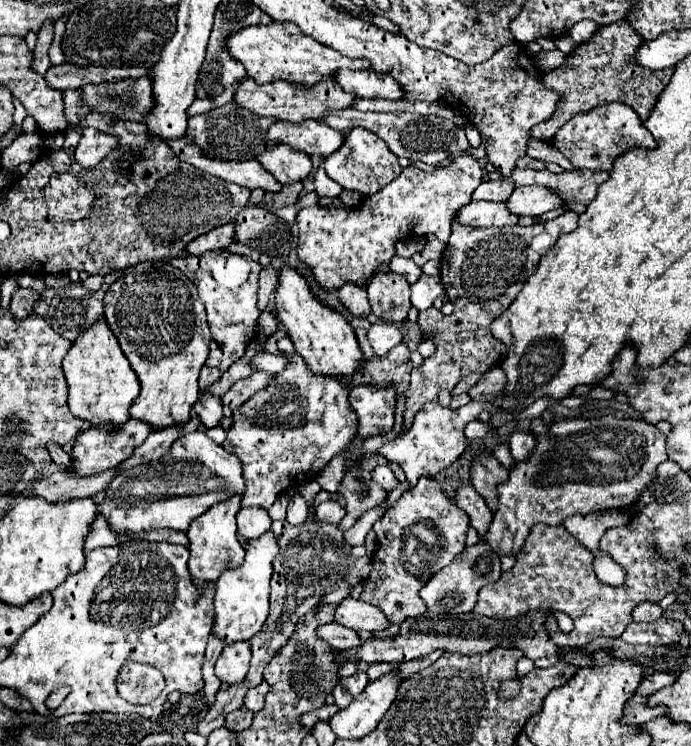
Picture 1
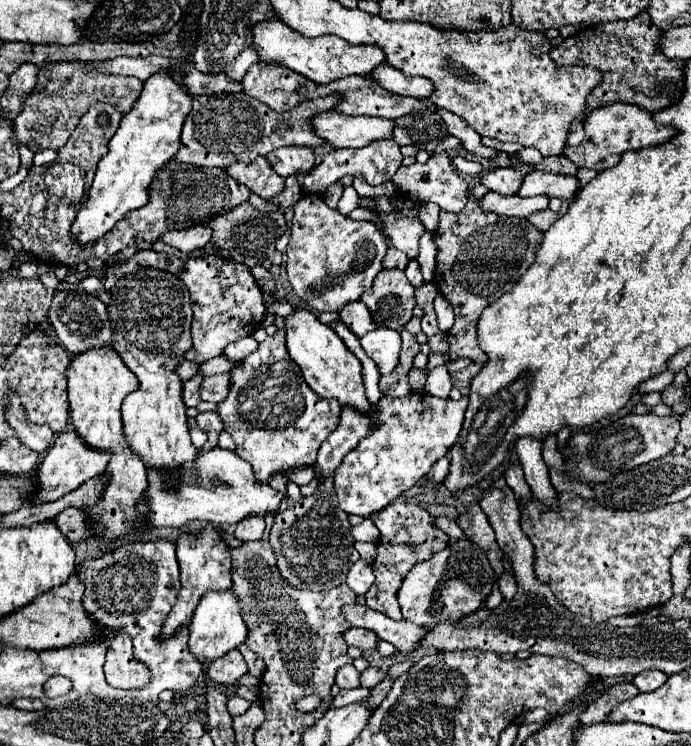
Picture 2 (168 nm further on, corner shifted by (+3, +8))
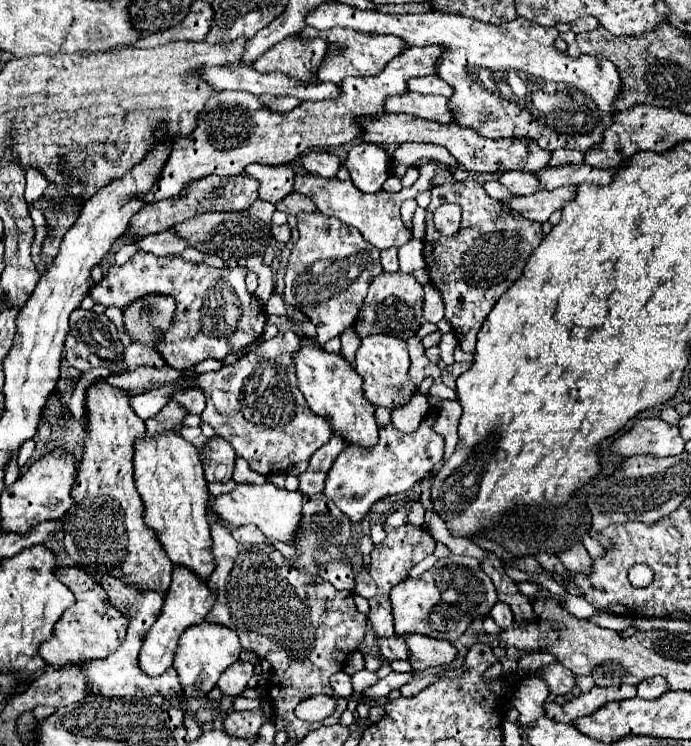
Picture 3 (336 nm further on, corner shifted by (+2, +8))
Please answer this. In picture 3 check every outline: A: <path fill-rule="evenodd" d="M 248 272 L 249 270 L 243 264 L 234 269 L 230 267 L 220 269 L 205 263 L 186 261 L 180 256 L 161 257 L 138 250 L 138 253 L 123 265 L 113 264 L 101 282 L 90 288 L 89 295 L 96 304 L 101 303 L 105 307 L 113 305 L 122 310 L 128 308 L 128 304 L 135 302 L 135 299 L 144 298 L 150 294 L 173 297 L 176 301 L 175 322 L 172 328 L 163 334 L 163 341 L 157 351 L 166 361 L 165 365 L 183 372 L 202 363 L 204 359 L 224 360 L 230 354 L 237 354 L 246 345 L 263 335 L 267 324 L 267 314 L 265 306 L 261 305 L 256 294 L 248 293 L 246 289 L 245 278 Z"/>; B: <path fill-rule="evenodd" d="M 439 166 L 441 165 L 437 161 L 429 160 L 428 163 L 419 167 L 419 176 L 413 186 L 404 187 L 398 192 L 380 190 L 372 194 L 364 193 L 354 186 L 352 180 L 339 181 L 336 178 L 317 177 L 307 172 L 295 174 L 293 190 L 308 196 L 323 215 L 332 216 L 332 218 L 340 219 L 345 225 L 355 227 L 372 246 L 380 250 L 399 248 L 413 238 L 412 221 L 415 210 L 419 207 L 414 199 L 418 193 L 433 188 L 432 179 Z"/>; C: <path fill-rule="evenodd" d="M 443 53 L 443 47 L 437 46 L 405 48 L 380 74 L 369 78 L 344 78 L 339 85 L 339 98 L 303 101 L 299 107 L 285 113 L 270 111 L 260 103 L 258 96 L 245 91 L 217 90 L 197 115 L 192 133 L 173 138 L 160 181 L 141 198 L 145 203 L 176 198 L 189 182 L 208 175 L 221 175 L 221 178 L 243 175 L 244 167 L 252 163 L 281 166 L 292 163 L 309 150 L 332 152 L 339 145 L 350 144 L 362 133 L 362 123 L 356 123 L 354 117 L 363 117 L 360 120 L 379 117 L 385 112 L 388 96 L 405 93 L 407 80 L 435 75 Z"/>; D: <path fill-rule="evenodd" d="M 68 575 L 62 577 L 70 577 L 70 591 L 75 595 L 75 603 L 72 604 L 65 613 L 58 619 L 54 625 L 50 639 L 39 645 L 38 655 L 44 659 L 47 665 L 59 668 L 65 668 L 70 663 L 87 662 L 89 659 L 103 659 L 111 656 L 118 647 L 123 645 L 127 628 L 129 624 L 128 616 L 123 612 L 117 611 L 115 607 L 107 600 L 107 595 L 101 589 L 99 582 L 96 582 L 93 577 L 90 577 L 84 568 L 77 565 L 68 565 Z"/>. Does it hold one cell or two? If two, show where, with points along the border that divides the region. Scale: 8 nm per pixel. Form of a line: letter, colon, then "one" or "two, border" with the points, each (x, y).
A: one
B: two, border (413, 199), (407, 198), (399, 208), (401, 222), (410, 230)
C: one
D: one

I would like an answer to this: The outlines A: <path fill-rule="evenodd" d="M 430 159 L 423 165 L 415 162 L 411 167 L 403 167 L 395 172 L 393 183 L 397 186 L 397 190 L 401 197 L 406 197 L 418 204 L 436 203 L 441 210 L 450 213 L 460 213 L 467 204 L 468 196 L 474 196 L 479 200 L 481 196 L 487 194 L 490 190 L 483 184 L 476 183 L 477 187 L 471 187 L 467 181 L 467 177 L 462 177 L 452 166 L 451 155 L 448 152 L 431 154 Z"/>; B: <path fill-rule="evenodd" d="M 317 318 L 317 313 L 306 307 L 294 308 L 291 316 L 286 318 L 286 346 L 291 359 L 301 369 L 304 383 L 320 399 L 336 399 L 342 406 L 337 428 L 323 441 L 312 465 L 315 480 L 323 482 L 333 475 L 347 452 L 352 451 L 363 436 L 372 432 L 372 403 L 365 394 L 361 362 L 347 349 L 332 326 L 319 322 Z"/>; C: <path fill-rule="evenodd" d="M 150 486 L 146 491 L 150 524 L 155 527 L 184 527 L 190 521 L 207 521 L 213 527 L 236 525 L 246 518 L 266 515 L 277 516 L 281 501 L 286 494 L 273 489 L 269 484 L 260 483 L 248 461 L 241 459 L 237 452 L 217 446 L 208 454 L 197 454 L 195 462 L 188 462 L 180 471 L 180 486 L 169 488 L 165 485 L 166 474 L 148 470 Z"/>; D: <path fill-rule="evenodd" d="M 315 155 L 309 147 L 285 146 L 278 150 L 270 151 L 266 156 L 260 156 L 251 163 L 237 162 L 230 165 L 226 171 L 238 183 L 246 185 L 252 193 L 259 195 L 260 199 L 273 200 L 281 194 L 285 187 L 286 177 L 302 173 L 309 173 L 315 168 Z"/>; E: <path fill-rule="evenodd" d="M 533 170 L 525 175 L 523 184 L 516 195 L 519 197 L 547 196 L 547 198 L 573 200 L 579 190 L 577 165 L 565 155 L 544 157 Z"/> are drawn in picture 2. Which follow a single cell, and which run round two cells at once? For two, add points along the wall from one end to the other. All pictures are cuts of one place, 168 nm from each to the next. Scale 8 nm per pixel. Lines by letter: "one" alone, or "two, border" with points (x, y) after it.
A: one
B: two, border (342, 407), (346, 406), (360, 413), (371, 410)
C: one
D: two, border (266, 156), (270, 166), (285, 178)
E: two, border (533, 170), (542, 169), (575, 176)

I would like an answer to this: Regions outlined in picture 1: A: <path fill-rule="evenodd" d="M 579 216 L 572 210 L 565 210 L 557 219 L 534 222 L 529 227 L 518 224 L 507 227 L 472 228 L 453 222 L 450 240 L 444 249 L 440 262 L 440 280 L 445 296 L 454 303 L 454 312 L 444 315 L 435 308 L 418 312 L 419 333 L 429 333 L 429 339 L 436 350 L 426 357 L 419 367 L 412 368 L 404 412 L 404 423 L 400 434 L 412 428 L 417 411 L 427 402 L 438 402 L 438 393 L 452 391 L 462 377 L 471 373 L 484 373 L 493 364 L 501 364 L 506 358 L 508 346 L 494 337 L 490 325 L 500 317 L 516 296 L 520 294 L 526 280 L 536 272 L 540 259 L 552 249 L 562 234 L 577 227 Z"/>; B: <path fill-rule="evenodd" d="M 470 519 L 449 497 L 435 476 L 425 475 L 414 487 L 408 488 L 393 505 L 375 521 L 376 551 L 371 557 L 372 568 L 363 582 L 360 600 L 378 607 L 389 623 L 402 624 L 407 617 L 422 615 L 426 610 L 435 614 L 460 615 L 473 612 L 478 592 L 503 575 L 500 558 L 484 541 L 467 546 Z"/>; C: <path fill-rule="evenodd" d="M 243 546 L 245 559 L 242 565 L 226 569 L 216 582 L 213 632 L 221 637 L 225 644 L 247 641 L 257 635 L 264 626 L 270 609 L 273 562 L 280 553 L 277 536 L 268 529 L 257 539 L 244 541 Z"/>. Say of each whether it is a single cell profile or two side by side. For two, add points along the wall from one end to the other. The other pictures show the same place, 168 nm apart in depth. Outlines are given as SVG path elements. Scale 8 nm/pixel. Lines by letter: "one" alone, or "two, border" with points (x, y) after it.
A: one
B: two, border (467, 546), (448, 564), (438, 570), (419, 591), (419, 595), (427, 609)
C: one

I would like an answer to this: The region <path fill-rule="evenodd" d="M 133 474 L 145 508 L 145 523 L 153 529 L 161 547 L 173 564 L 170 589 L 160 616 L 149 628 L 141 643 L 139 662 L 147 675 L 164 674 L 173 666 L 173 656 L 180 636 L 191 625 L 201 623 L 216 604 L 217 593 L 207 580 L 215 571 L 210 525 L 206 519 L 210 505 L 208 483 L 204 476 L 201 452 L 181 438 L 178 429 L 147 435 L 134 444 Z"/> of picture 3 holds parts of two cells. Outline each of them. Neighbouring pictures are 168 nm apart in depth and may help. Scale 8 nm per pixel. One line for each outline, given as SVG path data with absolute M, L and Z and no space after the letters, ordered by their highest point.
M178 429L164 431L162 434L147 435L138 439L134 444L133 474L135 485L145 508L145 523L153 529L161 547L165 550L173 566L181 566L193 571L202 580L209 580L210 574L215 571L212 550L212 536L210 525L206 519L210 505L208 483L204 476L201 452L195 445L181 438Z
M173 566L170 589L166 592L166 599L160 616L149 628L147 635L141 643L139 662L141 670L147 675L164 674L170 666L173 666L173 656L180 636L191 625L201 623L205 620L206 614L216 604L217 593L209 587L207 580L202 580L192 570L181 566Z

